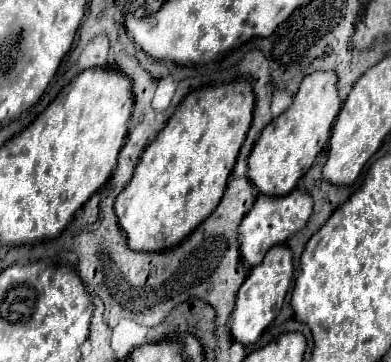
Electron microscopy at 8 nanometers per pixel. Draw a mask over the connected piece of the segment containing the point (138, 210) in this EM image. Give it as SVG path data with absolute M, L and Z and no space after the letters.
M248 80L206 86L184 98L158 138L144 150L132 180L116 198L116 216L132 250L174 248L214 212L250 128L252 110L254 92Z

